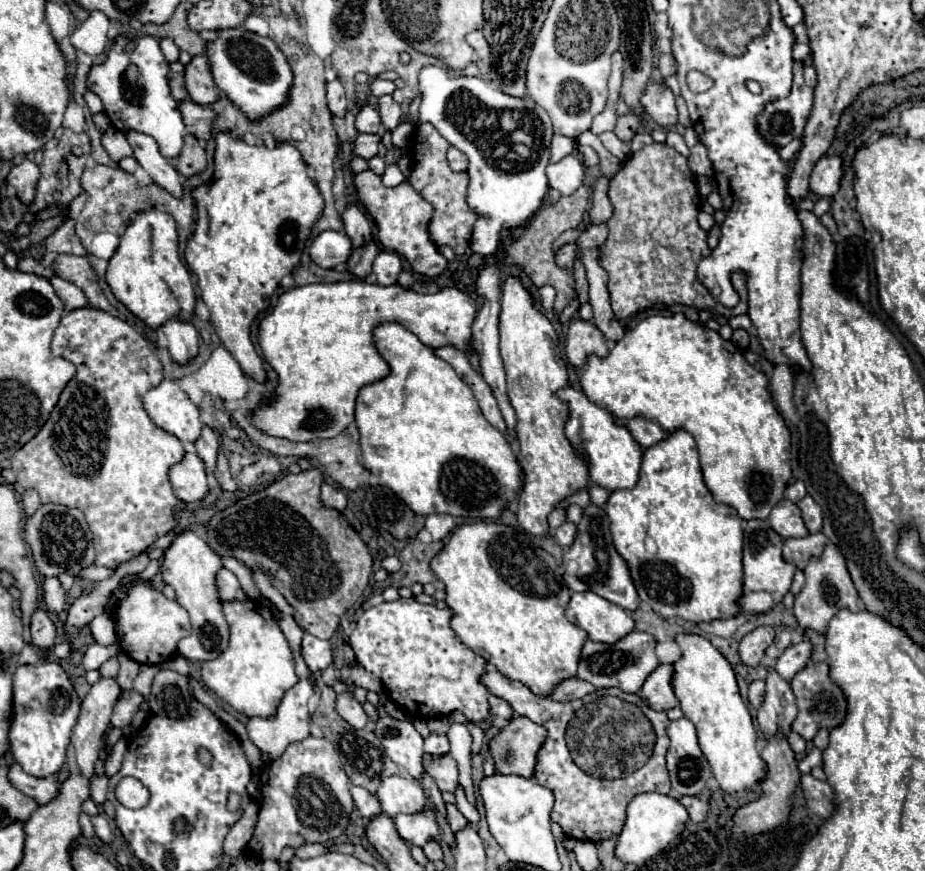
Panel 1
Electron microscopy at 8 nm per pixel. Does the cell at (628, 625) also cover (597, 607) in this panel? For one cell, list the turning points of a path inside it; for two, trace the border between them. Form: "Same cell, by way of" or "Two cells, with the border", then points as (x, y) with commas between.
Same cell, by way of (613, 619)

